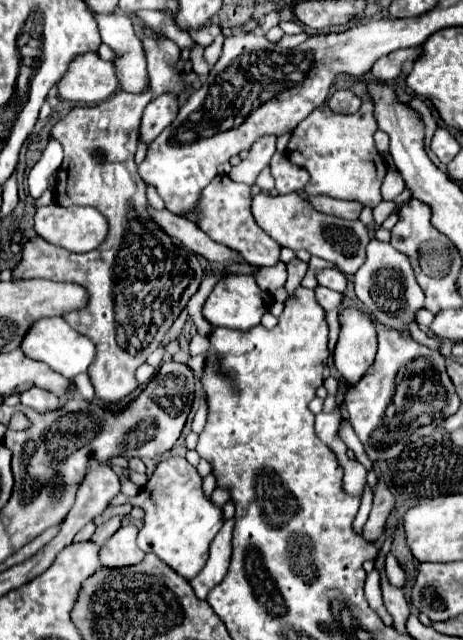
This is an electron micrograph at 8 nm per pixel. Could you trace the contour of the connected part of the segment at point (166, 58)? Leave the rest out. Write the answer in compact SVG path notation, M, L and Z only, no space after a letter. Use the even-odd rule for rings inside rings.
M150 27L142 29L144 39L144 55L148 59L148 75L150 75L150 87L152 95L162 93L176 93L180 95L184 89L182 77L174 71L176 59L180 59L180 49L170 39L158 39Z

